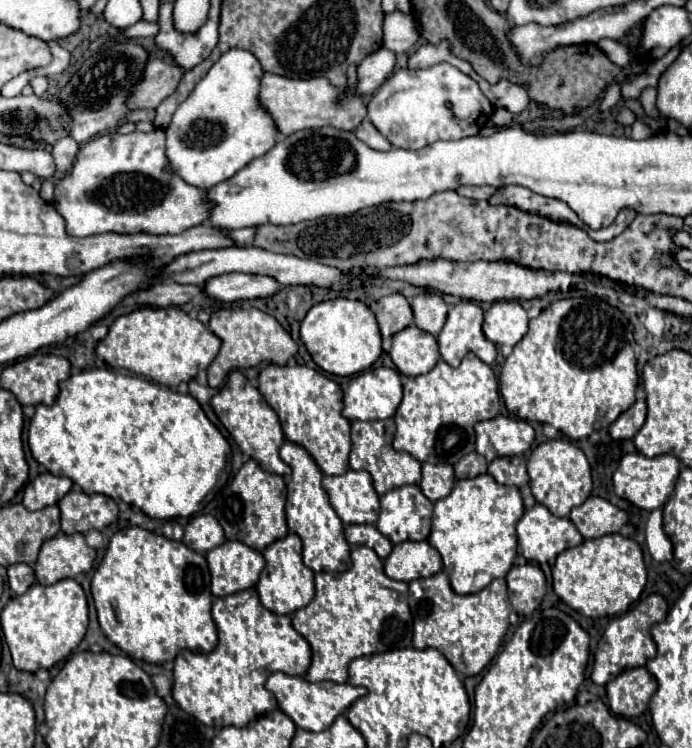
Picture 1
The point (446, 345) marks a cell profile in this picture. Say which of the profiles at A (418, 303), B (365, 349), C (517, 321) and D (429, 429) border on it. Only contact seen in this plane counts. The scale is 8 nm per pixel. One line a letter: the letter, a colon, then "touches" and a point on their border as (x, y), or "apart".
A: touches (444, 322)
B: apart
C: touches (484, 334)
D: touches (463, 357)

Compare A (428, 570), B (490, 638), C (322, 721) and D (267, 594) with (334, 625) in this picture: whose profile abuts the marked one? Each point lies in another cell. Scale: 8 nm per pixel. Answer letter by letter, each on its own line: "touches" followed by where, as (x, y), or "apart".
A: touches (391, 577)
B: touches (410, 613)
C: touches (323, 681)
D: touches (310, 600)

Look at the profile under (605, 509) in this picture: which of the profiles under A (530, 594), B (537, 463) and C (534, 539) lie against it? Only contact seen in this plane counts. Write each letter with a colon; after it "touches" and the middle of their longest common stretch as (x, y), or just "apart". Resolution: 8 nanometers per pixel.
A: apart
B: touches (580, 504)
C: touches (576, 527)

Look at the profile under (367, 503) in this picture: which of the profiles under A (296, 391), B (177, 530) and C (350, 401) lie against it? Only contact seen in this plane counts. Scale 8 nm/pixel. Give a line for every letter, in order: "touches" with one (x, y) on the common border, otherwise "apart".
A: touches (337, 474)
B: apart
C: apart

